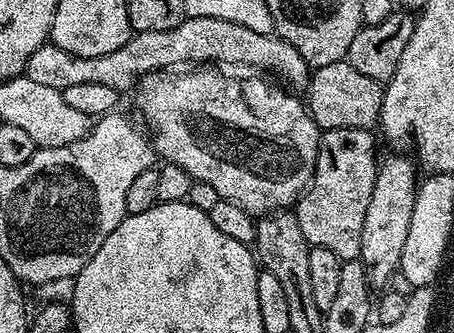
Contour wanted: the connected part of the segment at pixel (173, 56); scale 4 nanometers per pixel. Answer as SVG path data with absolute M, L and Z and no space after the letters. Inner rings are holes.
M188 17L187 20L169 31L135 33L121 47L117 47L117 51L109 51L109 55L86 57L85 55L73 55L69 51L57 47L54 43L42 45L37 47L37 51L33 51L33 55L29 55L25 75L29 79L33 79L33 83L42 83L45 87L53 87L60 91L65 87L74 87L80 83L101 83L104 87L113 87L120 91L126 91L126 89L131 91L134 90L140 77L150 73L171 71L176 67L199 67L204 63L218 63L220 66L248 65L251 68L248 70L251 71L268 69L269 72L276 73L276 75L271 75L278 78L284 86L295 91L306 90L308 83L311 82L313 72L311 66L305 63L305 59L301 59L301 51L297 51L297 47L293 47L293 43L285 43L285 39L281 39L274 32L257 34L256 31L251 31L238 23L226 22L225 19Z

